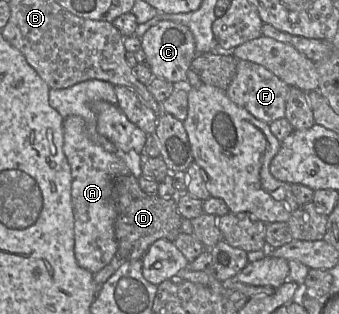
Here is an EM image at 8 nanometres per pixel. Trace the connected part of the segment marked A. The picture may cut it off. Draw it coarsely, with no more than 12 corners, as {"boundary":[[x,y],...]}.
{"boundary":[[63,120],[74,254],[94,275],[116,256],[113,183],[130,171]]}

